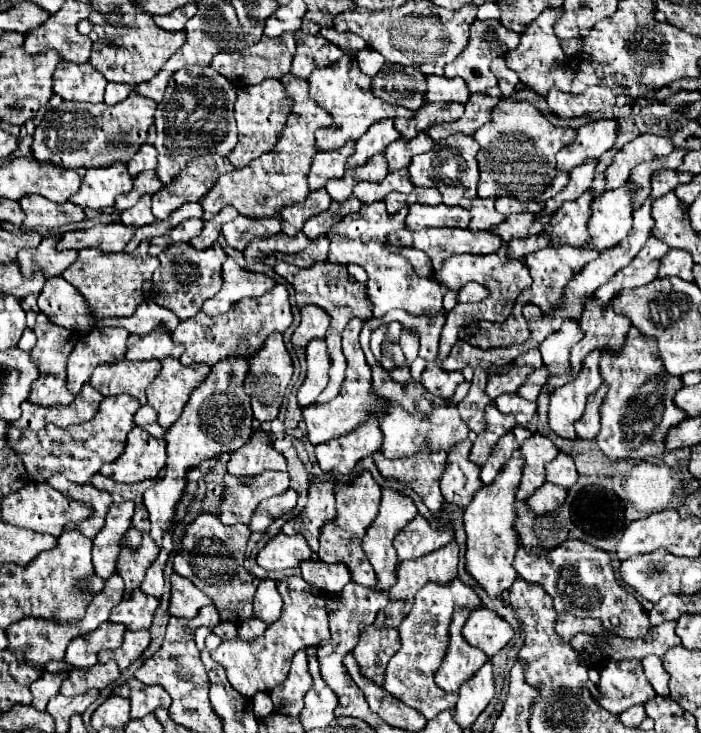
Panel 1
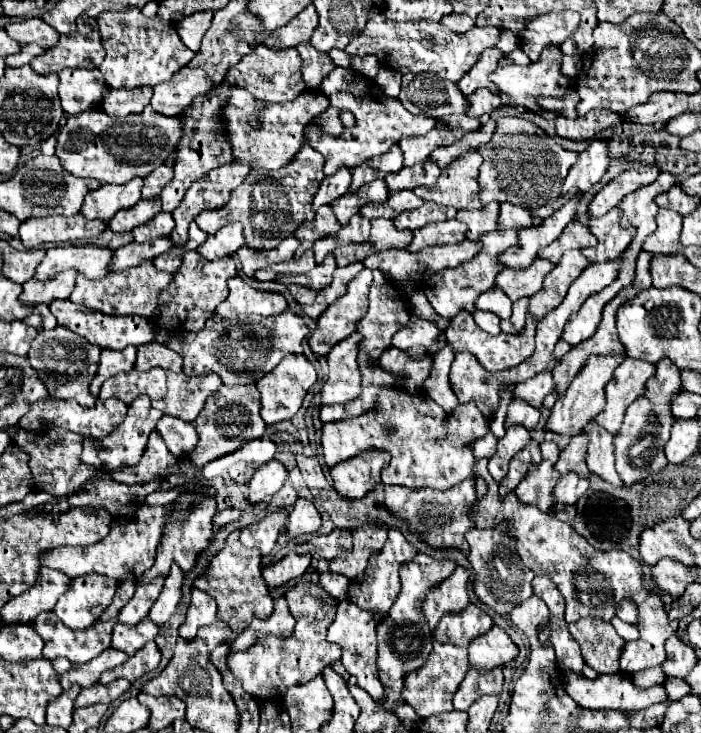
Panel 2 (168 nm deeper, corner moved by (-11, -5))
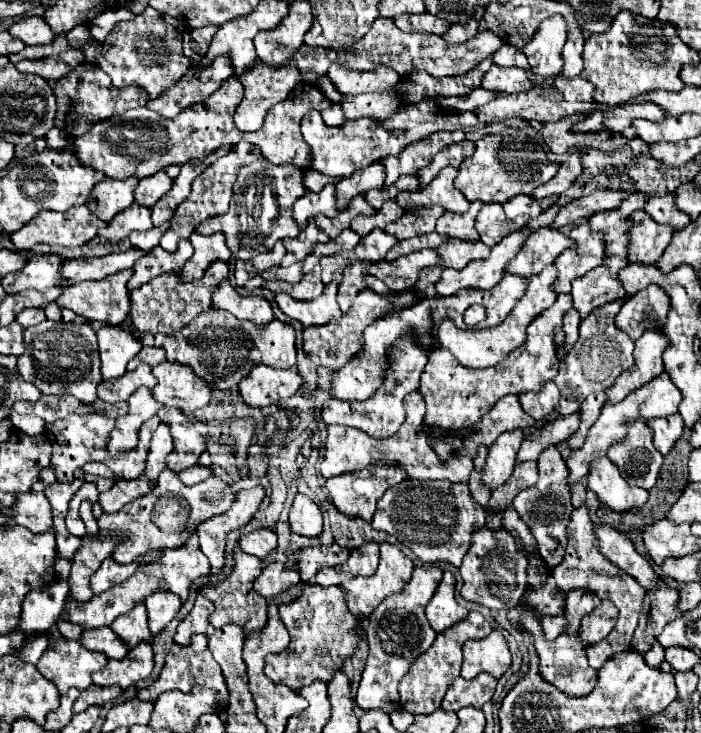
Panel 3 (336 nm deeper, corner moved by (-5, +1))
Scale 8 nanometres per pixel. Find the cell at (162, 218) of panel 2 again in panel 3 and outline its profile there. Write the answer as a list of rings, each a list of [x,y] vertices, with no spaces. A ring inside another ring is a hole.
[[[153,227],[153,229],[145,231],[145,233],[137,233],[137,231],[133,231],[133,233],[129,235],[129,241],[131,241],[133,247],[137,247],[137,249],[141,249],[141,251],[151,251],[153,247],[159,245],[161,235],[163,235],[163,229]]]

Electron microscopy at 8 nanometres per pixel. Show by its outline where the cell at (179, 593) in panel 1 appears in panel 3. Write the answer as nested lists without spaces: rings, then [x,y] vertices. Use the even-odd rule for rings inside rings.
[[[199,593],[193,611],[191,611],[191,613],[179,623],[179,627],[177,627],[175,643],[177,643],[177,645],[189,645],[193,635],[197,635],[197,633],[207,635],[209,615],[211,615],[211,613],[213,613],[213,603]]]

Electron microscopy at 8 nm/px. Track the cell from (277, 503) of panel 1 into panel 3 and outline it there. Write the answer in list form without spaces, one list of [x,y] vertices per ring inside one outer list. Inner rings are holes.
[[[297,495],[289,511],[289,523],[293,533],[303,537],[319,537],[323,531],[323,517],[319,507],[305,495]]]

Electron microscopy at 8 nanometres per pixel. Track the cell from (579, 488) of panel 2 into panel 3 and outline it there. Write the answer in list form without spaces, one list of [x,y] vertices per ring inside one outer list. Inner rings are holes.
[[[661,373],[661,377],[655,377],[653,381],[649,381],[649,385],[643,385],[641,389],[633,391],[631,395],[627,395],[621,403],[615,405],[605,405],[605,409],[601,409],[599,419],[595,421],[593,429],[589,431],[589,437],[585,441],[585,445],[577,451],[573,451],[573,455],[567,459],[567,467],[569,467],[569,483],[579,481],[581,477],[585,477],[591,469],[591,463],[597,457],[607,455],[607,449],[615,443],[625,441],[627,437],[627,421],[637,421],[637,419],[651,419],[651,417],[667,417],[677,413],[677,407],[681,403],[681,391],[673,385],[673,381],[669,379],[667,373]]]

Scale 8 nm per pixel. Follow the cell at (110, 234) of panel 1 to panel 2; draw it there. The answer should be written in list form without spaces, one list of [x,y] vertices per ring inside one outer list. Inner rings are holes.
[[[65,245],[53,247],[47,251],[45,259],[39,263],[35,277],[37,279],[51,279],[59,271],[77,269],[85,273],[89,279],[101,279],[109,273],[109,265],[115,251],[109,247],[99,245]]]

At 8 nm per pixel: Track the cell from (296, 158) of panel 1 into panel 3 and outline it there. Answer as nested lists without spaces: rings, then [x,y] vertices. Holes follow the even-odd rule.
[[[259,159],[247,167],[243,167],[237,175],[237,181],[233,185],[233,197],[231,197],[231,209],[229,213],[221,217],[211,217],[209,221],[203,221],[197,227],[197,233],[201,235],[213,235],[223,233],[227,239],[227,247],[233,255],[237,255],[241,249],[247,251],[271,251],[273,245],[287,237],[297,237],[299,229],[291,215],[291,205],[303,197],[303,169],[297,169],[295,165],[271,165],[265,159]]]

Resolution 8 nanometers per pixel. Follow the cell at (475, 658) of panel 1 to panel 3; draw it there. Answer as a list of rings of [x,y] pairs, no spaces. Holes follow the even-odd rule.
[[[481,673],[481,677],[475,677],[473,681],[465,681],[463,677],[459,677],[447,689],[441,709],[455,711],[455,713],[467,705],[481,709],[493,697],[495,687],[497,687],[497,679],[483,675],[483,673]]]

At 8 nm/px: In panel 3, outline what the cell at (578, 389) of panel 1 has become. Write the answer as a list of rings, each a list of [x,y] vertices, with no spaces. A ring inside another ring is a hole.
[[[607,457],[593,461],[587,487],[613,513],[627,513],[635,507],[641,507],[649,499],[649,493],[645,489],[631,487],[623,479],[621,473],[615,469],[615,465]]]

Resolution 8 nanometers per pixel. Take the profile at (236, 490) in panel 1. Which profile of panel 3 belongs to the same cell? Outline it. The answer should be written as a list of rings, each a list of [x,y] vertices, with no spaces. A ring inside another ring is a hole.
[[[267,529],[253,531],[253,533],[241,537],[239,547],[249,555],[265,559],[277,547],[277,535],[273,531],[267,531]]]

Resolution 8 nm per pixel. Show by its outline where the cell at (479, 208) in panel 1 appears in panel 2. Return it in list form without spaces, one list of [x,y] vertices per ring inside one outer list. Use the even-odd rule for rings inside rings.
[[[489,203],[479,211],[457,211],[457,219],[467,223],[467,239],[477,241],[483,233],[499,229],[499,203]]]

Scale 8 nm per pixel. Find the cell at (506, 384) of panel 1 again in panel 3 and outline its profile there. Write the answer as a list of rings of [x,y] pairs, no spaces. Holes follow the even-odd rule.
[[[549,381],[549,385],[545,385],[545,389],[541,389],[541,393],[523,393],[519,397],[523,411],[533,417],[535,421],[545,421],[547,415],[557,407],[559,403],[559,389],[553,381]]]

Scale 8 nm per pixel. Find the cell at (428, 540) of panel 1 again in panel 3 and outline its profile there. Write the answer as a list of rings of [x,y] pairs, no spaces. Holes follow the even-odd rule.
[[[415,567],[411,581],[405,585],[403,593],[387,597],[371,615],[369,615],[369,627],[365,629],[367,641],[369,641],[369,659],[361,677],[361,685],[357,689],[357,705],[363,711],[381,709],[387,715],[391,715],[399,707],[397,697],[397,685],[403,679],[403,675],[409,671],[411,663],[429,649],[429,645],[435,641],[437,633],[431,629],[425,607],[431,601],[439,581],[443,577],[443,571],[439,567]]]

